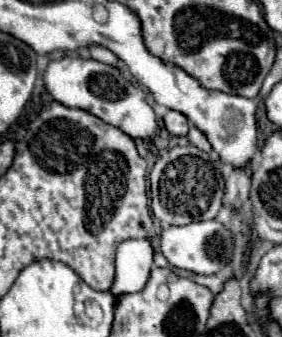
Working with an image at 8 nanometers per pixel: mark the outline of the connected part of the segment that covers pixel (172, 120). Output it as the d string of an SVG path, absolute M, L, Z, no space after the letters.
M169 110L169 112L165 114L163 122L165 122L165 128L167 128L167 132L169 132L171 136L185 136L187 130L189 130L187 118L185 118L183 114L175 112L175 110Z

